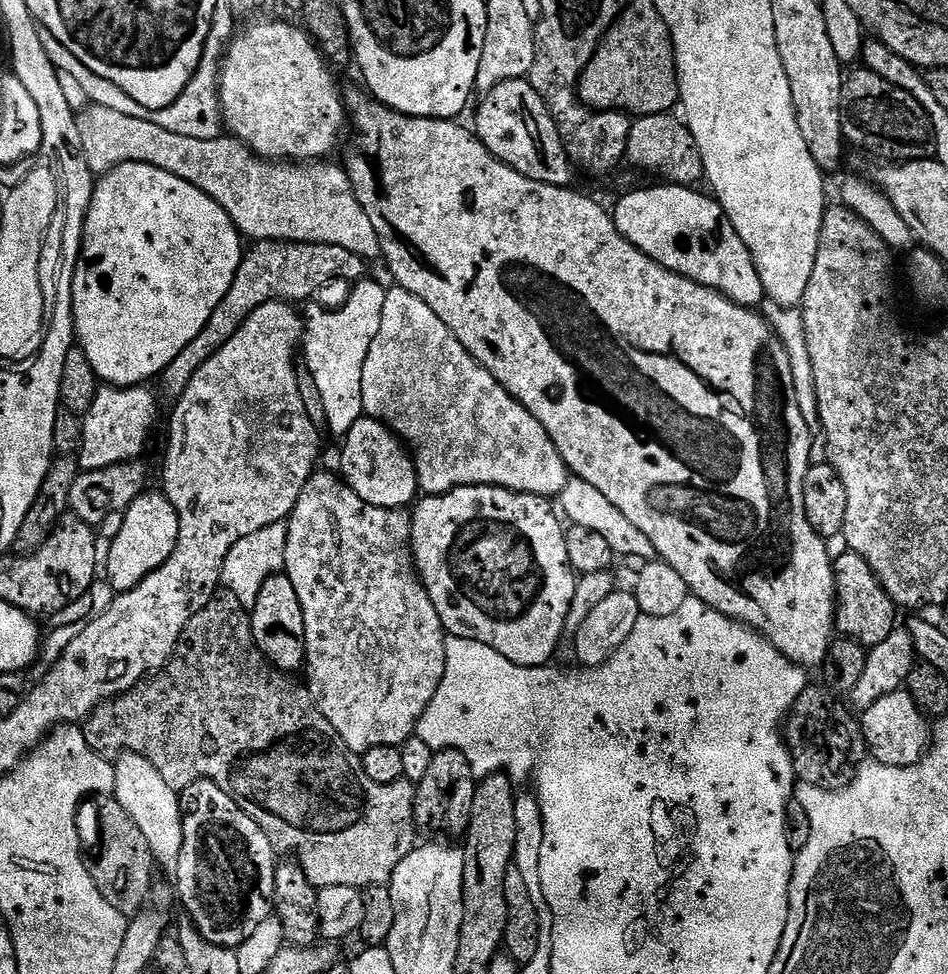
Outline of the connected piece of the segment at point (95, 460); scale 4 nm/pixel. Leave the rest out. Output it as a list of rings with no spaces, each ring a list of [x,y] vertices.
[[[101,387],[94,406],[83,416],[84,441],[80,444],[78,464],[83,471],[98,472],[119,464],[131,464],[141,459],[144,447],[156,428],[156,415],[160,408],[151,387],[135,388]]]

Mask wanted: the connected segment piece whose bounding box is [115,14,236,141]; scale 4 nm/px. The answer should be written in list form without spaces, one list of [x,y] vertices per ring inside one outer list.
[[[218,14],[212,20],[210,34],[207,35],[206,46],[203,47],[203,56],[199,60],[199,66],[193,74],[186,90],[182,92],[168,107],[158,111],[150,111],[148,108],[135,102],[125,91],[119,87],[116,89],[116,109],[120,114],[127,114],[132,118],[142,118],[156,126],[165,127],[174,134],[185,135],[186,138],[197,138],[203,141],[214,141],[223,135],[223,116],[220,104],[220,65],[224,59],[224,53],[231,44],[236,34],[234,30],[233,15]]]

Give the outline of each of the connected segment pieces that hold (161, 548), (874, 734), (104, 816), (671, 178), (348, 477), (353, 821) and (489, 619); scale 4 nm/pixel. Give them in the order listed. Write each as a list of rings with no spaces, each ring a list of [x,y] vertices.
[[[146,490],[142,495],[134,500],[128,507],[124,515],[124,526],[120,534],[109,545],[110,552],[106,554],[106,574],[108,576],[107,583],[115,593],[123,594],[131,592],[148,576],[151,576],[157,569],[163,567],[166,561],[172,556],[177,546],[177,540],[180,537],[180,519],[177,511],[168,500],[167,496],[159,491]]]
[[[899,690],[880,698],[868,708],[862,716],[862,727],[867,751],[877,764],[910,768],[925,759],[930,748],[930,732],[928,736],[929,717],[914,702],[912,693]]]
[[[114,796],[99,797],[97,802],[101,846],[98,862],[92,868],[92,877],[102,898],[106,898],[106,902],[110,902],[110,906],[117,908],[125,918],[132,918],[145,911],[144,903],[152,896],[152,880],[156,871],[154,856],[145,835]]]
[[[675,115],[642,116],[632,120],[632,129],[628,135],[627,163],[649,172],[652,176],[661,176],[661,181],[681,186],[696,186],[704,180],[702,154],[692,137],[687,123],[675,120]]]
[[[365,416],[349,425],[347,432],[340,469],[344,482],[368,505],[384,509],[409,507],[420,492],[416,463],[395,433],[380,421]]]
[[[213,599],[203,612],[197,614],[194,626],[189,627],[183,637],[182,655],[169,663],[166,674],[149,679],[135,691],[116,697],[107,707],[101,706],[92,713],[83,729],[88,744],[102,759],[113,762],[118,761],[124,753],[136,752],[142,758],[152,762],[154,769],[162,774],[163,781],[179,794],[199,780],[209,780],[222,786],[222,790],[226,790],[226,794],[230,794],[234,798],[234,802],[238,802],[238,806],[242,806],[246,815],[254,818],[254,822],[258,822],[258,826],[262,826],[262,830],[270,838],[277,853],[289,852],[292,855],[289,857],[298,861],[306,878],[318,890],[326,887],[354,887],[371,890],[391,885],[392,876],[398,870],[398,866],[418,847],[418,841],[416,841],[417,785],[407,779],[399,780],[396,784],[379,784],[371,780],[364,769],[363,759],[357,753],[351,752],[346,746],[346,742],[342,742],[338,730],[334,730],[334,726],[330,726],[330,722],[316,707],[316,701],[311,691],[303,683],[295,684],[292,681],[295,679],[291,675],[281,672],[278,668],[273,668],[268,659],[261,654],[260,647],[256,645],[256,639],[252,633],[252,617],[249,609],[234,599],[220,599]]]
[[[471,484],[465,488],[456,488],[452,492],[446,492],[442,496],[425,495],[423,499],[410,512],[412,559],[416,561],[416,571],[420,573],[420,579],[424,581],[424,589],[430,594],[430,602],[434,602],[434,610],[438,610],[438,618],[442,622],[445,633],[448,636],[482,642],[498,650],[502,658],[523,668],[545,667],[549,663],[548,659],[555,654],[556,647],[559,646],[560,639],[563,638],[568,628],[568,615],[576,597],[578,583],[578,573],[572,568],[570,554],[567,553],[566,528],[565,525],[560,525],[561,517],[557,509],[555,507],[552,509],[548,505],[551,503],[543,496],[532,496],[529,492],[512,492],[508,488],[495,488],[492,484]]]

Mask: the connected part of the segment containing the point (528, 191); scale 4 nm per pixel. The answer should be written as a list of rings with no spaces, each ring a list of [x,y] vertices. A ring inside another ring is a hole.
[[[364,90],[347,93],[346,112],[351,119],[352,116],[356,119],[356,132],[360,135],[356,140],[356,149],[348,156],[346,171],[362,210],[366,210],[366,218],[370,218],[370,223],[374,225],[374,230],[378,230],[382,260],[383,263],[388,263],[388,268],[392,271],[393,278],[396,279],[393,281],[399,287],[405,288],[410,294],[422,298],[422,302],[426,302],[426,306],[430,306],[430,310],[434,310],[434,314],[438,314],[438,318],[442,318],[442,322],[446,322],[446,326],[452,331],[454,338],[458,338],[458,342],[462,342],[462,346],[466,346],[466,350],[470,355],[483,368],[490,370],[490,374],[494,374],[497,382],[519,404],[526,406],[526,410],[530,410],[530,414],[534,414],[534,418],[538,418],[538,422],[542,422],[546,434],[550,434],[550,438],[554,442],[558,454],[564,460],[564,465],[567,466],[569,473],[577,480],[590,482],[590,486],[594,486],[594,490],[599,490],[605,498],[610,498],[610,502],[614,502],[614,506],[618,506],[618,510],[622,510],[622,514],[626,514],[626,518],[630,518],[630,522],[634,522],[634,526],[638,526],[638,530],[642,530],[642,534],[646,534],[646,538],[650,538],[657,557],[663,563],[674,566],[674,570],[678,570],[678,574],[682,574],[682,582],[686,582],[689,593],[695,599],[702,601],[706,606],[710,606],[715,612],[721,612],[726,618],[737,620],[738,623],[744,624],[747,628],[751,628],[752,631],[759,632],[765,640],[770,641],[793,664],[798,664],[805,670],[816,668],[820,663],[823,665],[828,659],[834,637],[838,632],[838,605],[836,603],[834,558],[828,552],[825,537],[820,536],[814,530],[814,526],[810,526],[810,518],[806,512],[804,483],[806,482],[808,470],[813,465],[811,462],[811,446],[814,439],[814,430],[807,424],[806,418],[803,417],[803,410],[798,404],[798,393],[795,390],[790,355],[787,354],[786,346],[776,336],[768,321],[764,319],[759,311],[742,308],[733,300],[726,299],[721,292],[716,292],[713,288],[703,288],[702,285],[696,284],[692,280],[687,280],[685,276],[679,276],[670,270],[666,270],[661,264],[654,262],[649,256],[639,252],[623,236],[612,220],[612,212],[609,209],[604,209],[598,201],[591,200],[590,197],[583,196],[580,192],[572,192],[571,187],[550,186],[542,182],[534,182],[530,178],[518,174],[518,170],[506,166],[497,156],[490,154],[490,150],[486,150],[483,142],[476,137],[475,131],[468,129],[467,132],[462,125],[456,124],[460,122],[430,120],[424,116],[407,116],[381,104],[379,100],[373,98]]]

